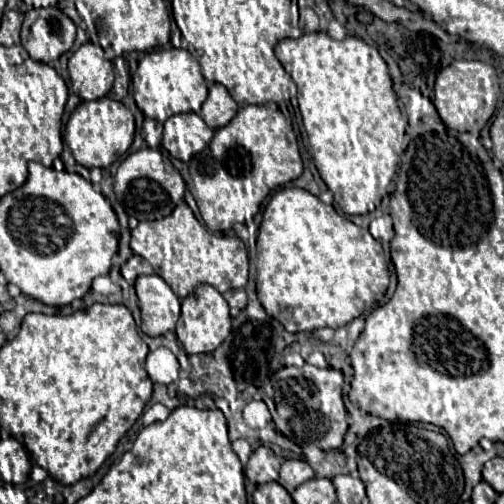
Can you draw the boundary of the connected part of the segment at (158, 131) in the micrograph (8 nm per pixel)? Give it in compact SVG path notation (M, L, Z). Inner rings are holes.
M145 118L142 126L142 136L145 139L145 143L149 147L160 147L161 135L163 135L163 125L159 121L153 121L153 119Z

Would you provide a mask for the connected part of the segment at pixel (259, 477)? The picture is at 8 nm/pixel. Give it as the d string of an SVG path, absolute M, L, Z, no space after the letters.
M261 445L251 453L245 467L245 475L251 483L261 485L261 483L277 481L279 467L281 467L281 459L269 447Z

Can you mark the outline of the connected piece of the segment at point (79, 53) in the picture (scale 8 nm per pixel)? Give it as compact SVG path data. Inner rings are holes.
M85 43L81 45L69 59L69 78L73 85L73 93L81 99L99 99L111 91L113 85L113 63L105 59L105 53L99 45Z

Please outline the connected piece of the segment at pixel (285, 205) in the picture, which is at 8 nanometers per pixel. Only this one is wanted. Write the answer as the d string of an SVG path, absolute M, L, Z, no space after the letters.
M287 187L273 193L263 211L257 237L257 297L267 315L279 319L289 333L321 327L339 329L355 317L369 313L385 297L387 285L389 267L383 259L383 249L367 229L341 217L333 205L323 205L305 189Z

